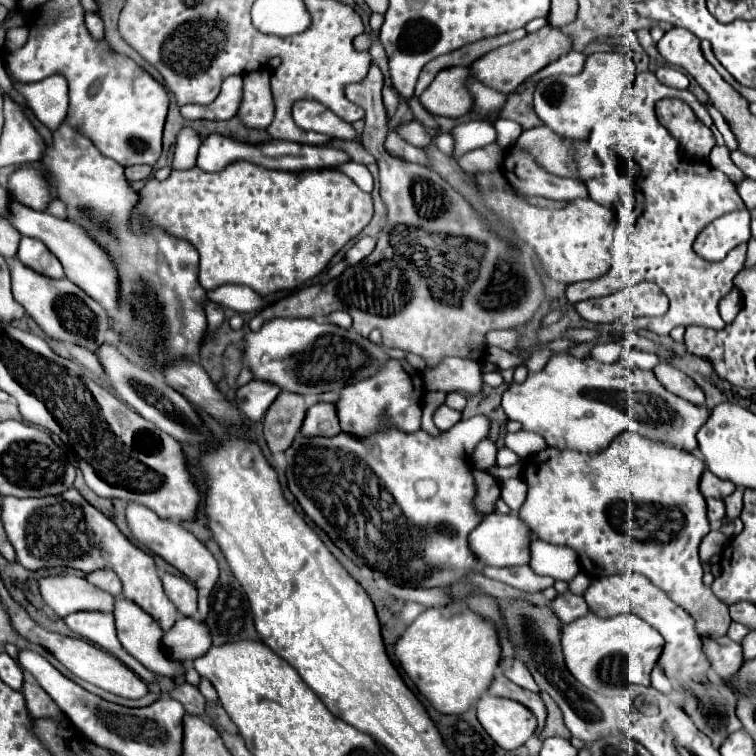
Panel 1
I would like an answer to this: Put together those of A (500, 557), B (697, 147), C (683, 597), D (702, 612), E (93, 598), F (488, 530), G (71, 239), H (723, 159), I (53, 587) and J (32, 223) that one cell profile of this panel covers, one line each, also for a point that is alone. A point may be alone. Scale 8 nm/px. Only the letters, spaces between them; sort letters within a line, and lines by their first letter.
A F
B
C D
E I
G J
H

